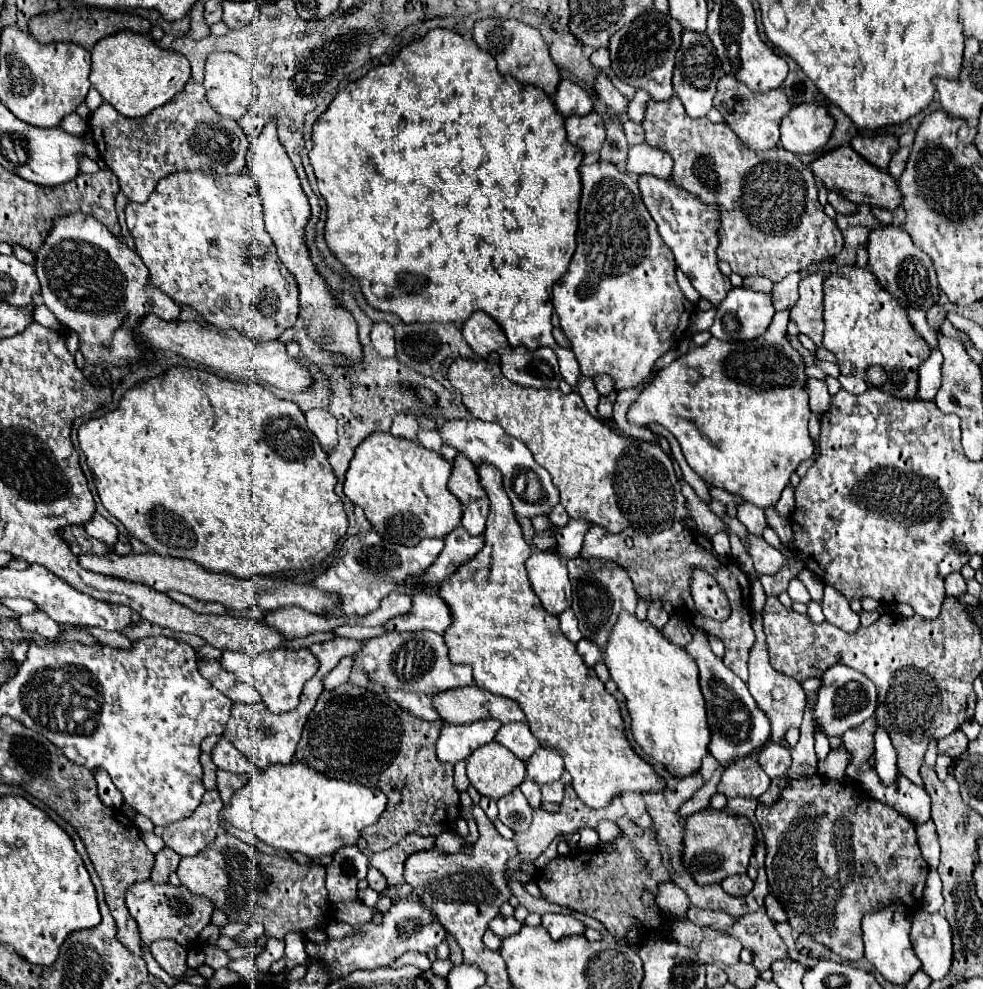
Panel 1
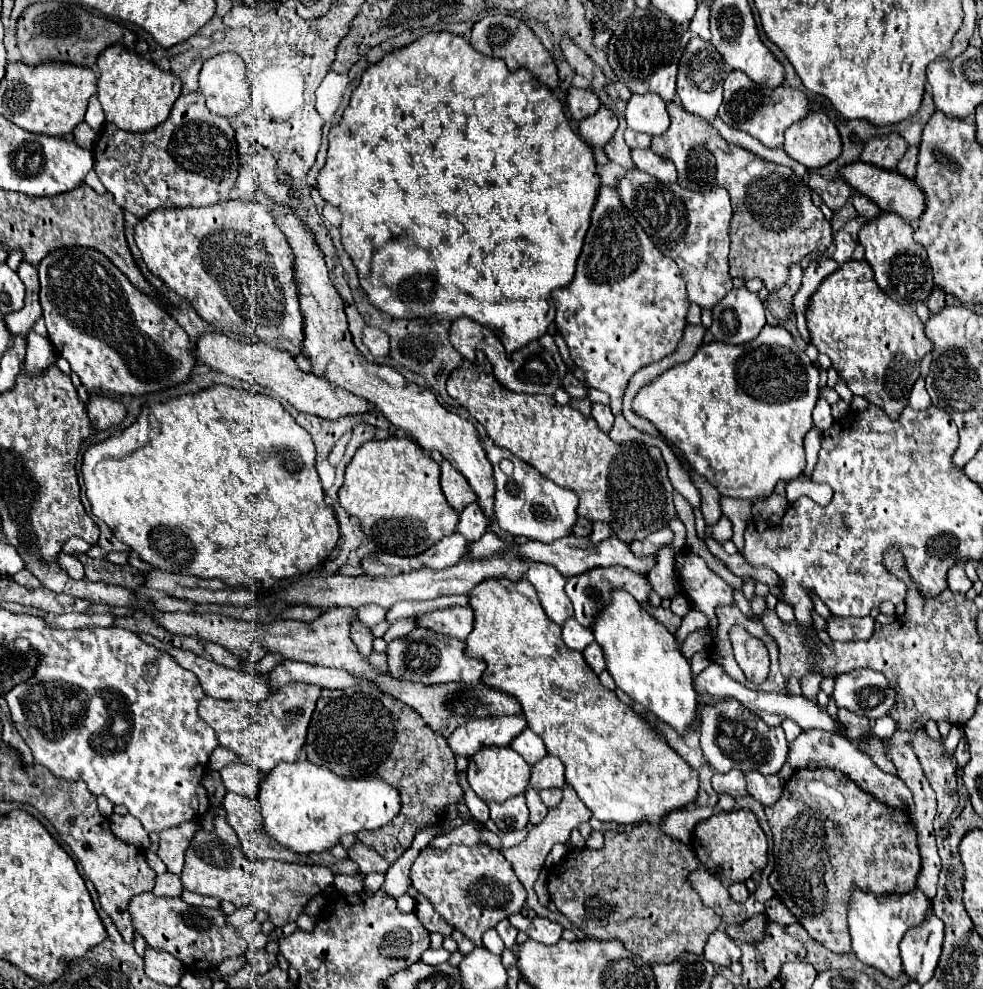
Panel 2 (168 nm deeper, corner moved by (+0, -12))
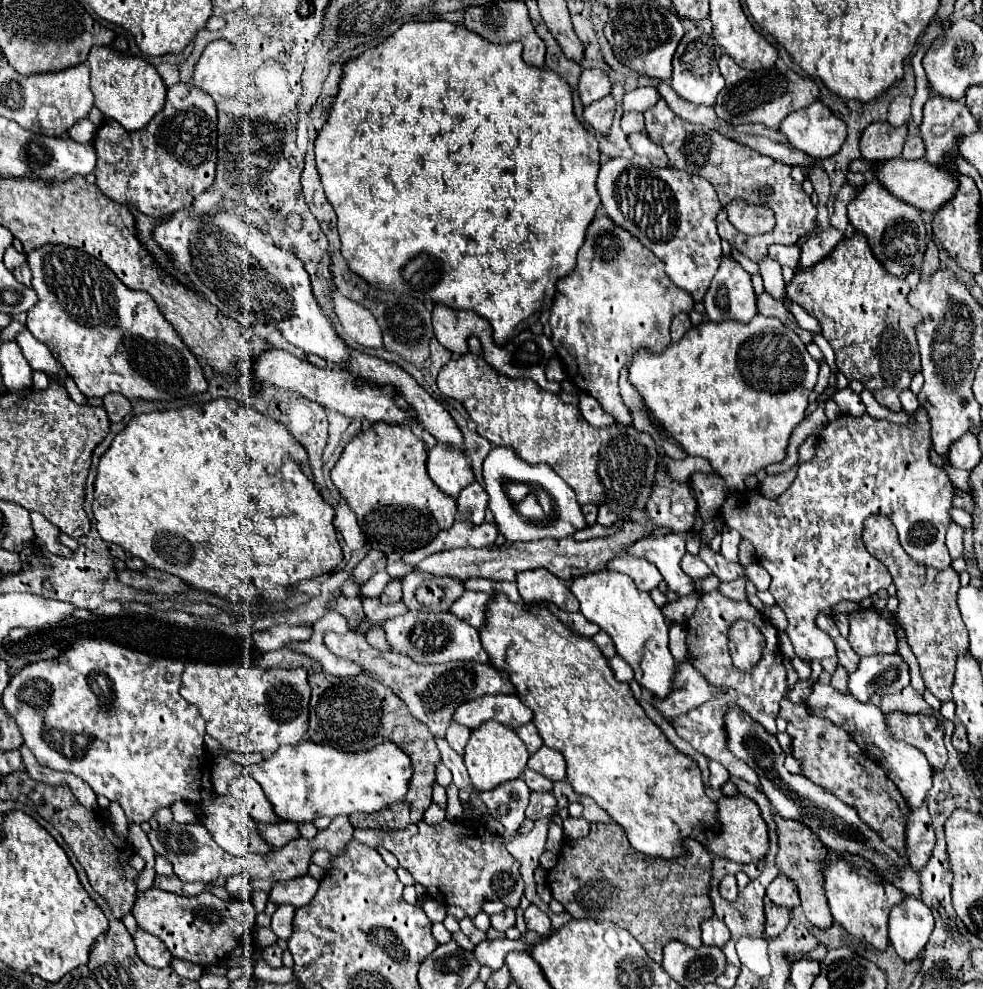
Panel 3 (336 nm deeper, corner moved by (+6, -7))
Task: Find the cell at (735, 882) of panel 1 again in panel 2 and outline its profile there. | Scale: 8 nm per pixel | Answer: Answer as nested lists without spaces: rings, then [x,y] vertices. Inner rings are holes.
[[[741,882],[731,884],[731,886],[729,886],[729,894],[731,894],[731,898],[737,900],[737,902],[745,902],[745,900],[749,898],[749,890],[747,890],[747,886],[741,884]]]

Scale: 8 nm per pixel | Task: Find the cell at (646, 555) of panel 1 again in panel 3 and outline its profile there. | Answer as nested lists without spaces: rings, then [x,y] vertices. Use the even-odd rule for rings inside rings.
[[[685,553],[681,559],[681,569],[691,577],[691,579],[703,579],[707,575],[711,575],[711,569],[697,557],[691,553]]]

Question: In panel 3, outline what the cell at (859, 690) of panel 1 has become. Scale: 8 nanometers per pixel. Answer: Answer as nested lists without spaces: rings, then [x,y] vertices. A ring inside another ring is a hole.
[[[899,653],[863,657],[857,673],[849,675],[849,691],[859,701],[869,701],[873,693],[897,693],[909,683],[909,665]]]

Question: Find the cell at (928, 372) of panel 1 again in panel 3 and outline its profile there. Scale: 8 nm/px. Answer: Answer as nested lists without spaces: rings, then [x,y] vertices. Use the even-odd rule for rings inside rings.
[[[907,389],[907,391],[903,391],[901,395],[899,395],[899,399],[901,399],[901,405],[903,405],[903,409],[907,411],[907,413],[915,413],[915,409],[917,407],[921,407],[919,405],[919,401],[917,401],[917,397]]]

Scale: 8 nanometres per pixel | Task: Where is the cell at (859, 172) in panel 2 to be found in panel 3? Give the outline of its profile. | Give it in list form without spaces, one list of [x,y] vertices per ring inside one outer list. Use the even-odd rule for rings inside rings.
[[[889,159],[877,165],[875,177],[879,181],[883,181],[883,185],[887,187],[889,193],[893,193],[895,197],[901,197],[903,201],[907,201],[909,205],[921,209],[921,211],[937,211],[941,209],[957,191],[957,177],[951,175],[947,169],[943,169],[941,165],[933,165],[927,159]]]

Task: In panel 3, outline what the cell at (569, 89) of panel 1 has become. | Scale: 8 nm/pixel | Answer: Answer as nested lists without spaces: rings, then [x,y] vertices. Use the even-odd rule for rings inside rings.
[[[585,69],[579,79],[579,95],[583,105],[587,107],[593,101],[603,99],[605,95],[611,93],[611,87],[613,87],[613,81],[609,79],[607,73],[603,73],[601,69]]]

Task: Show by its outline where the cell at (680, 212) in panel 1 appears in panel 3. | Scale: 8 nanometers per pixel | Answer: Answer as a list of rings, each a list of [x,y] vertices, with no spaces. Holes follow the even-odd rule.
[[[631,155],[631,157],[615,157],[601,163],[599,175],[597,175],[597,191],[601,197],[601,205],[605,209],[605,215],[621,229],[629,231],[633,237],[637,237],[649,251],[653,251],[663,263],[667,277],[681,289],[689,291],[695,301],[701,301],[705,295],[705,289],[709,289],[709,281],[713,279],[713,273],[717,271],[717,265],[721,261],[721,239],[717,235],[715,215],[717,209],[721,209],[721,203],[717,201],[717,193],[709,181],[705,181],[699,175],[685,173],[675,167],[655,167],[647,157]]]

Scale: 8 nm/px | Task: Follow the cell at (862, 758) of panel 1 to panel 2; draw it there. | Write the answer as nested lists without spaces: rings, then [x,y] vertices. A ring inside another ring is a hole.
[[[839,710],[839,720],[845,728],[845,736],[855,740],[855,738],[865,738],[871,732],[871,724],[867,718],[859,718],[857,714],[851,714],[847,710]]]

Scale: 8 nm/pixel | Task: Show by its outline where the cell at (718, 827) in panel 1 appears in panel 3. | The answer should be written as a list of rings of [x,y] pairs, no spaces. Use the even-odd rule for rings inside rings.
[[[741,793],[737,795],[723,795],[717,801],[717,819],[721,823],[721,831],[713,833],[707,831],[705,837],[709,841],[709,849],[725,859],[731,859],[735,863],[753,863],[759,861],[767,855],[769,849],[769,835],[767,835],[767,823],[761,817],[761,811],[757,807],[757,803]]]

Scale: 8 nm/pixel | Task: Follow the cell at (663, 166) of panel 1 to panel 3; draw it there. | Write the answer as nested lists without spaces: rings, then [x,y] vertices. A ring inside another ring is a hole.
[[[631,133],[629,135],[629,143],[631,143],[631,149],[637,153],[637,155],[643,155],[643,157],[649,157],[653,161],[653,165],[657,167],[665,167],[667,165],[667,155],[665,151],[653,143],[647,133]]]

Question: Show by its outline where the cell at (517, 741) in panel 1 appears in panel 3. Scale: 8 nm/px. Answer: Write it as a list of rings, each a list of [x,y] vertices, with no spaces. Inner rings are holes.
[[[535,723],[521,725],[521,727],[517,729],[517,735],[523,739],[523,743],[525,743],[525,747],[527,747],[529,753],[535,753],[535,751],[543,745],[543,741],[541,741],[541,737],[539,737],[539,733],[537,733]]]

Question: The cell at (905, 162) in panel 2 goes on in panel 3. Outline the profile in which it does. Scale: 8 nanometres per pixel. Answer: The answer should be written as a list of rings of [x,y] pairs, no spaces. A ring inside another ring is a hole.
[[[911,133],[905,141],[905,147],[903,147],[903,157],[907,159],[919,159],[925,155],[925,143],[923,143],[923,137],[919,133]]]

